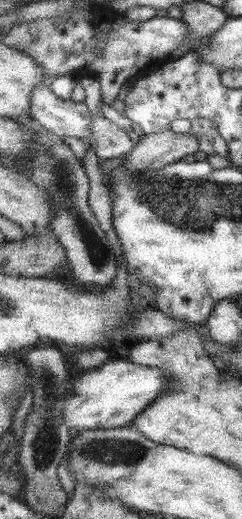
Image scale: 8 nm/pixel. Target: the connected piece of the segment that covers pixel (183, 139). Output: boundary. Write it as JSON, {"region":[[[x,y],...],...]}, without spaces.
{"region":[[[171,130],[143,135],[126,157],[123,164],[127,171],[153,171],[166,165],[181,162],[183,157],[201,149],[199,139],[190,133],[174,133]]]}

